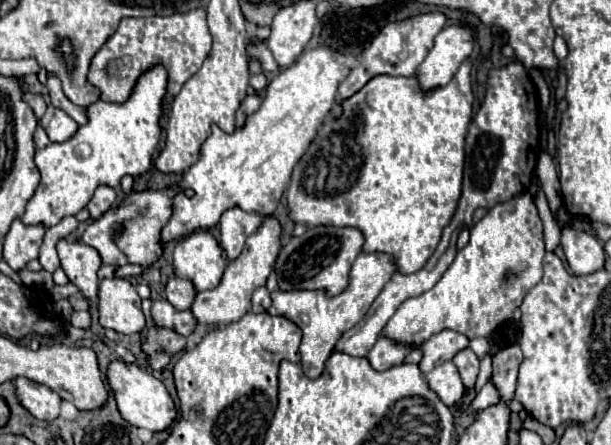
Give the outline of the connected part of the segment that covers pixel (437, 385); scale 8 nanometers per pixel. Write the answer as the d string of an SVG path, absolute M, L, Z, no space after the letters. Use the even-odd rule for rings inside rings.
M447 361L447 363L439 365L437 369L429 371L425 377L427 377L429 389L435 391L437 397L439 397L447 407L455 405L455 403L461 399L461 395L465 393L465 387L463 387L463 383L461 383L461 377L459 377L459 373L457 373L457 367L455 367L451 361Z

